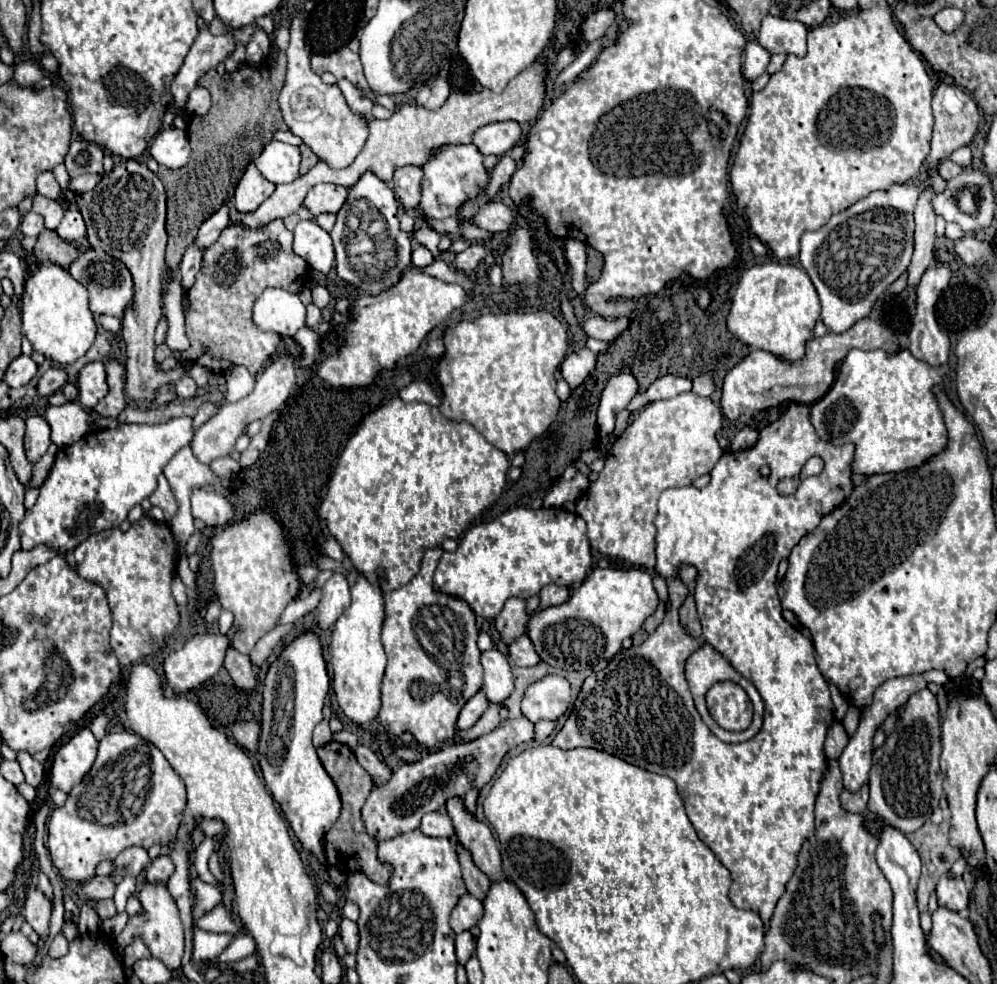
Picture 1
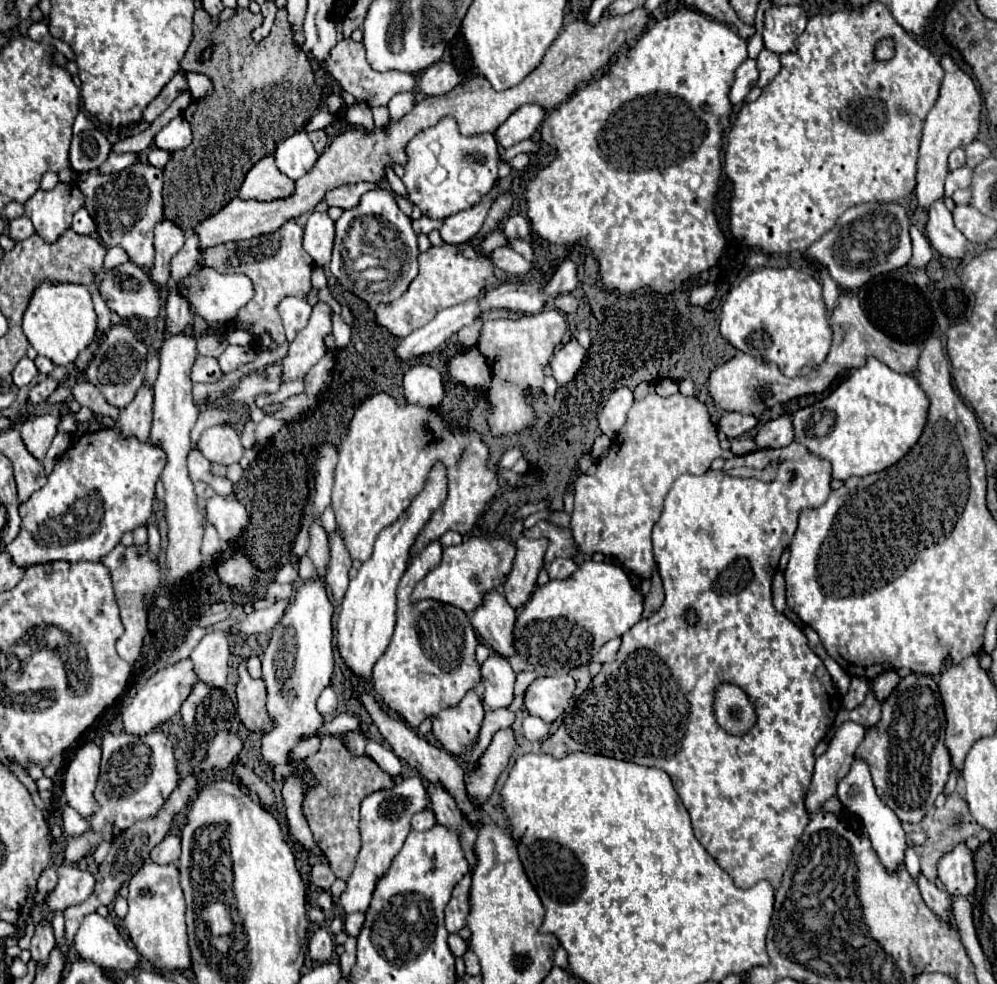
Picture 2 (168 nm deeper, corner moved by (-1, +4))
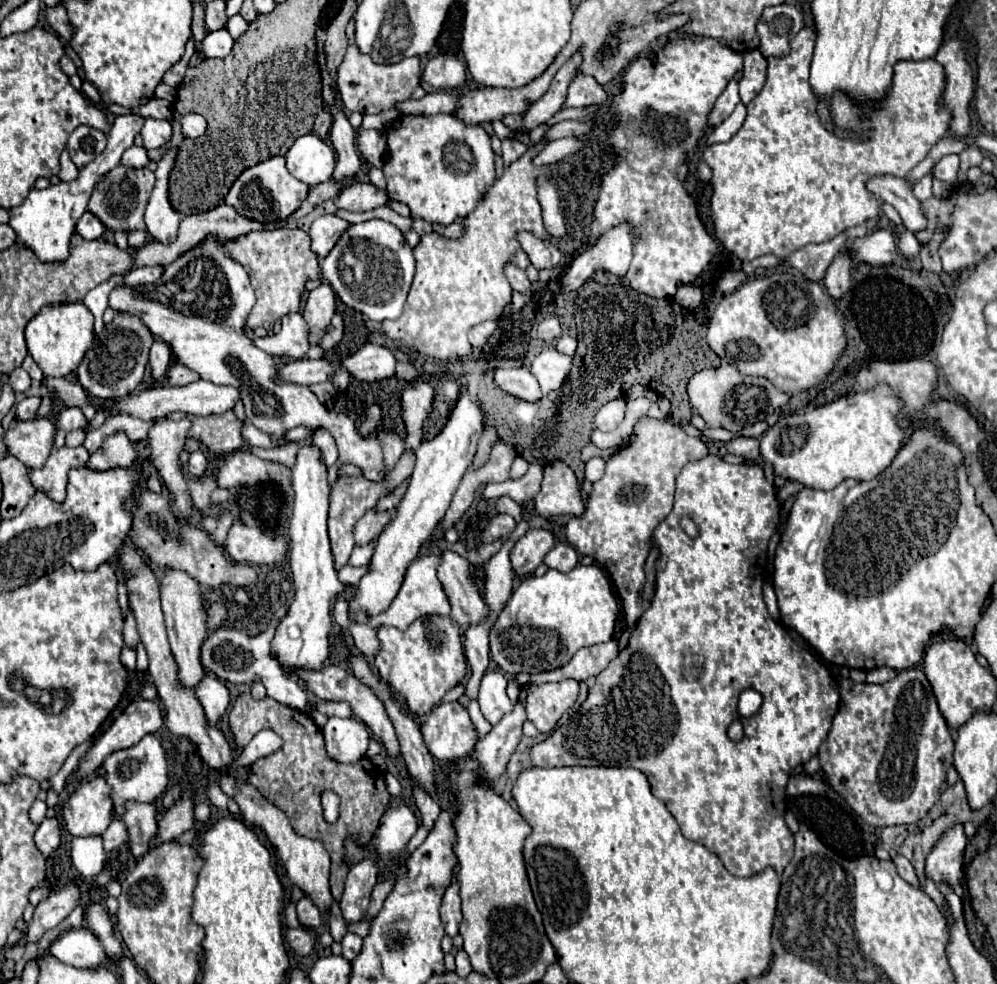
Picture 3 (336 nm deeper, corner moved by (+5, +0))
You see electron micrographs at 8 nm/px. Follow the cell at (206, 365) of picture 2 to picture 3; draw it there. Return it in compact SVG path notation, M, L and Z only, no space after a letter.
M173 364L167 372L167 380L171 386L185 386L185 384L191 384L195 380L199 380L199 374L181 366L181 364Z

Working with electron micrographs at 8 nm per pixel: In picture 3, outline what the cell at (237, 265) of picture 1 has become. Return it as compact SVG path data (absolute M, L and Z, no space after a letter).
M299 228L249 232L247 236L227 240L223 248L231 258L243 264L243 268L251 278L251 284L257 290L257 304L251 316L247 318L247 326L251 330L255 328L271 330L275 322L281 320L285 314L299 312L301 294L305 292L305 282L319 278L319 258L315 256L315 252L311 252L309 234Z

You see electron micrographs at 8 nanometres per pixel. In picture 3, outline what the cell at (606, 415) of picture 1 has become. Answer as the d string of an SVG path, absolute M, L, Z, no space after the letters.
M623 398L611 400L605 406L601 406L599 412L595 414L595 428L599 428L601 432L611 432L621 424L623 416L625 416L625 400Z

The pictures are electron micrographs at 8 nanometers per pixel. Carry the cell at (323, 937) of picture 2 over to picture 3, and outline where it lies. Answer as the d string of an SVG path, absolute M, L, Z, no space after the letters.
M285 928L285 940L293 948L293 952L307 956L313 952L313 938L307 934L305 928Z

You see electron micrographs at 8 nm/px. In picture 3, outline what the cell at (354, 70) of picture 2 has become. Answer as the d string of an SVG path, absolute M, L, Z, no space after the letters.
M355 44L349 46L343 64L339 66L339 98L345 108L359 114L379 114L381 110L393 108L397 102L411 98L413 90L421 84L421 60L417 56L405 58L397 64L375 64L369 56L363 56Z

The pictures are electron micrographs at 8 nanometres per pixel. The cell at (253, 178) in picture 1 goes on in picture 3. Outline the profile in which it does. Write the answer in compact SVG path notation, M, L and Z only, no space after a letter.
M273 156L265 162L259 162L247 168L231 186L229 194L225 196L225 204L235 208L239 216L247 216L249 220L275 226L277 222L287 220L301 206L301 202L307 198L307 192L309 192L309 186L303 184L301 180L295 180L295 176L287 172L285 158Z

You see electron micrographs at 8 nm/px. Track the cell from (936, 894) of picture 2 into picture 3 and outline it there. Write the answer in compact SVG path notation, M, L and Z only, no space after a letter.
M897 854L895 858L893 858L893 862L895 862L895 866L897 866L897 872L899 872L899 876L903 878L903 880L907 880L909 884L919 884L919 880L917 880L917 876L915 876L915 870L913 870L913 866L911 866L911 862L905 858L905 856L901 856L901 854Z

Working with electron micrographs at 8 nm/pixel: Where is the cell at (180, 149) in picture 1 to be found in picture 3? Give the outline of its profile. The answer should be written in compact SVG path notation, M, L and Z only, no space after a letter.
M145 118L145 124L141 128L141 138L143 138L143 146L147 150L161 148L171 138L171 124L167 120Z

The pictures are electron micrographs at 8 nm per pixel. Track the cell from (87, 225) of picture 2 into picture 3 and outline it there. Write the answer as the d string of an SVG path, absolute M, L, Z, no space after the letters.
M85 212L77 222L77 234L81 234L85 240L99 240L105 234L105 226L95 214Z

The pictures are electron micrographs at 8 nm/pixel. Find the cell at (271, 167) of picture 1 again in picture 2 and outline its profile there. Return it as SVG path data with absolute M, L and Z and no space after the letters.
M295 132L293 136L289 136L281 144L277 144L273 158L275 158L279 172L289 176L291 180L299 180L313 168L313 164L319 156L313 150L313 144L307 138L307 134Z

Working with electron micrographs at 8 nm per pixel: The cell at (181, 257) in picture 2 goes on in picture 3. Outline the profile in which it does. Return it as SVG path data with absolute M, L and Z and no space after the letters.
M153 266L153 268L135 268L129 272L129 276L123 276L123 286L141 286L141 284L149 284L155 282L159 276L163 274L161 266Z

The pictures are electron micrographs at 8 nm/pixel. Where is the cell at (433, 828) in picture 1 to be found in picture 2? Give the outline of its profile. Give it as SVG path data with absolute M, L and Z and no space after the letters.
M423 810L423 812L417 812L411 820L411 828L413 830L429 830L437 824L435 816L433 816L433 810Z

